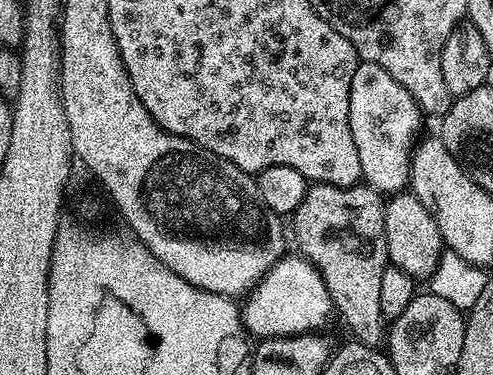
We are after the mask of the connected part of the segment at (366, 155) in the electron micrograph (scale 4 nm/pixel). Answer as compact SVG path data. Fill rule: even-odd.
M358 63L355 78L351 78L351 102L349 103L349 121L351 122L351 138L359 150L359 166L361 179L368 187L382 194L404 192L410 187L409 171L413 165L413 149L418 143L417 131L421 128L423 113L417 107L415 98L383 66L378 64Z

